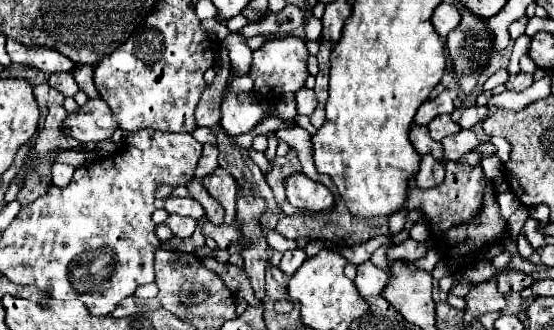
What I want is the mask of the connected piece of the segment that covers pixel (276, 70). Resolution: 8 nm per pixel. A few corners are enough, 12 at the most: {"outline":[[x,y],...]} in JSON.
{"outline":[[287,35],[253,51],[247,73],[265,101],[297,93],[309,51]]}

